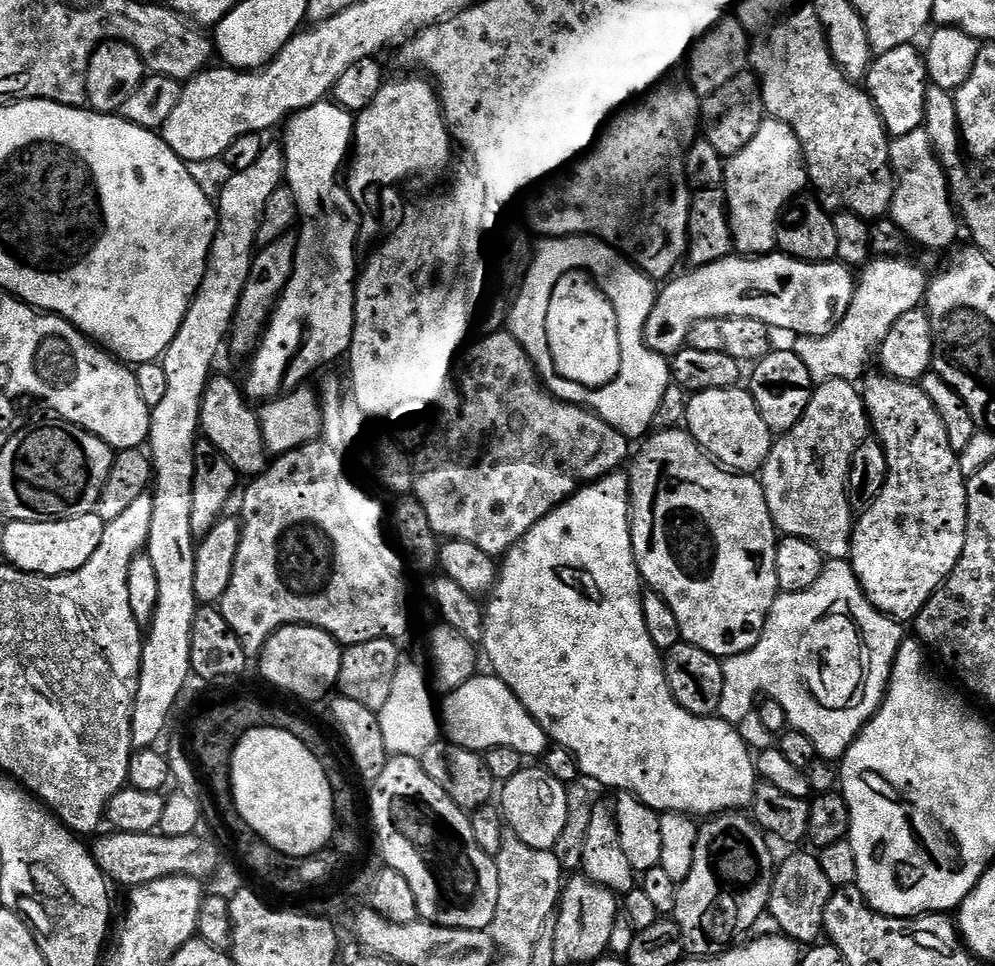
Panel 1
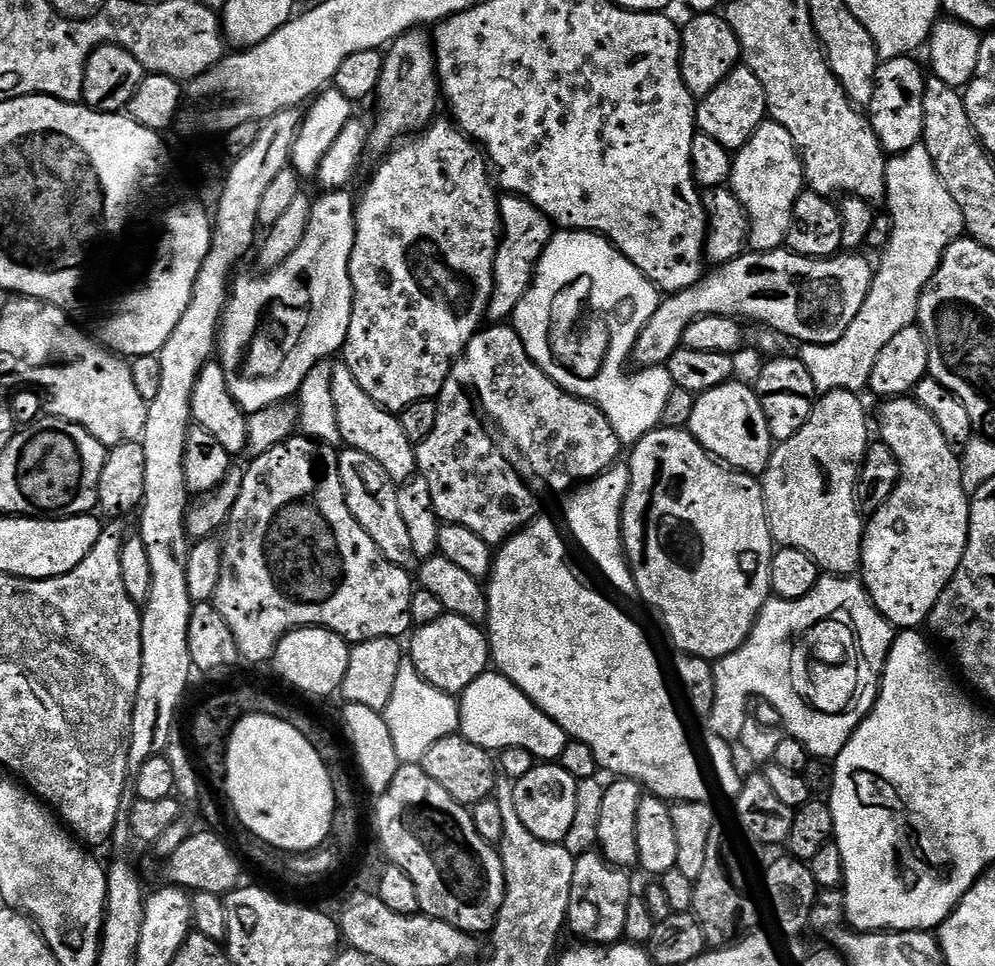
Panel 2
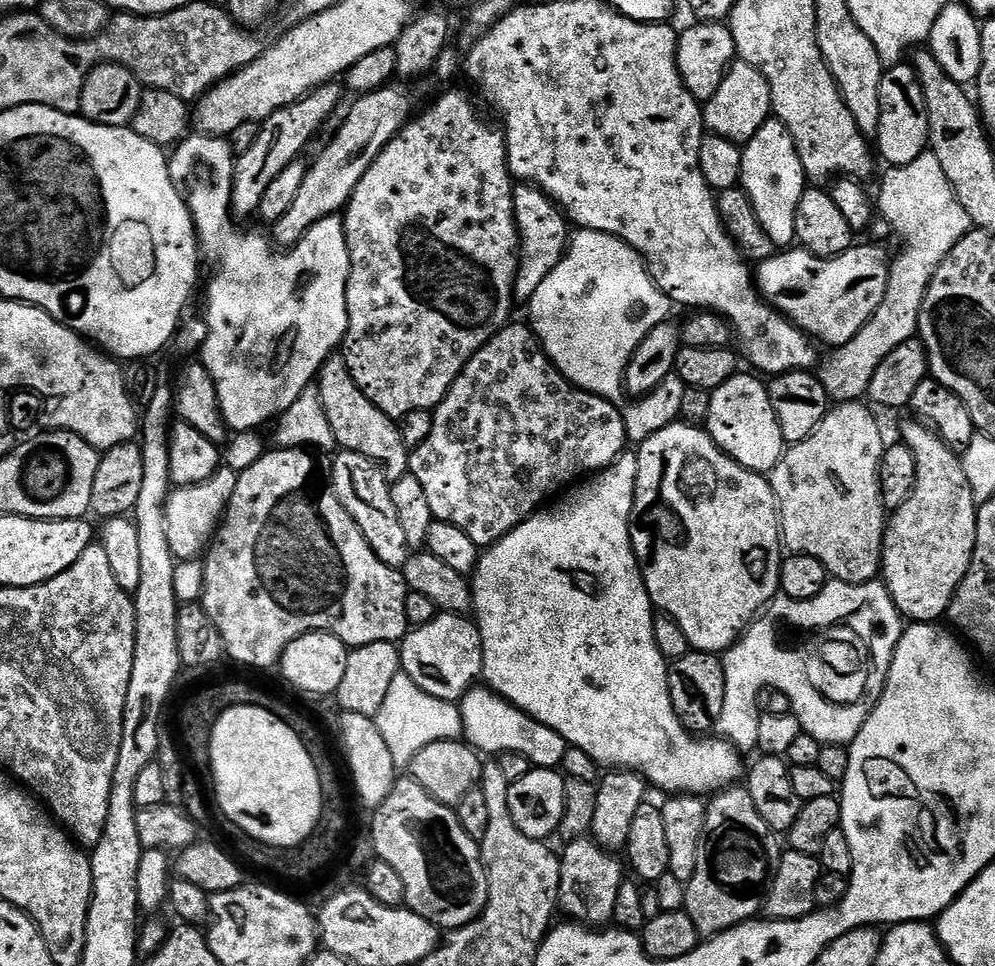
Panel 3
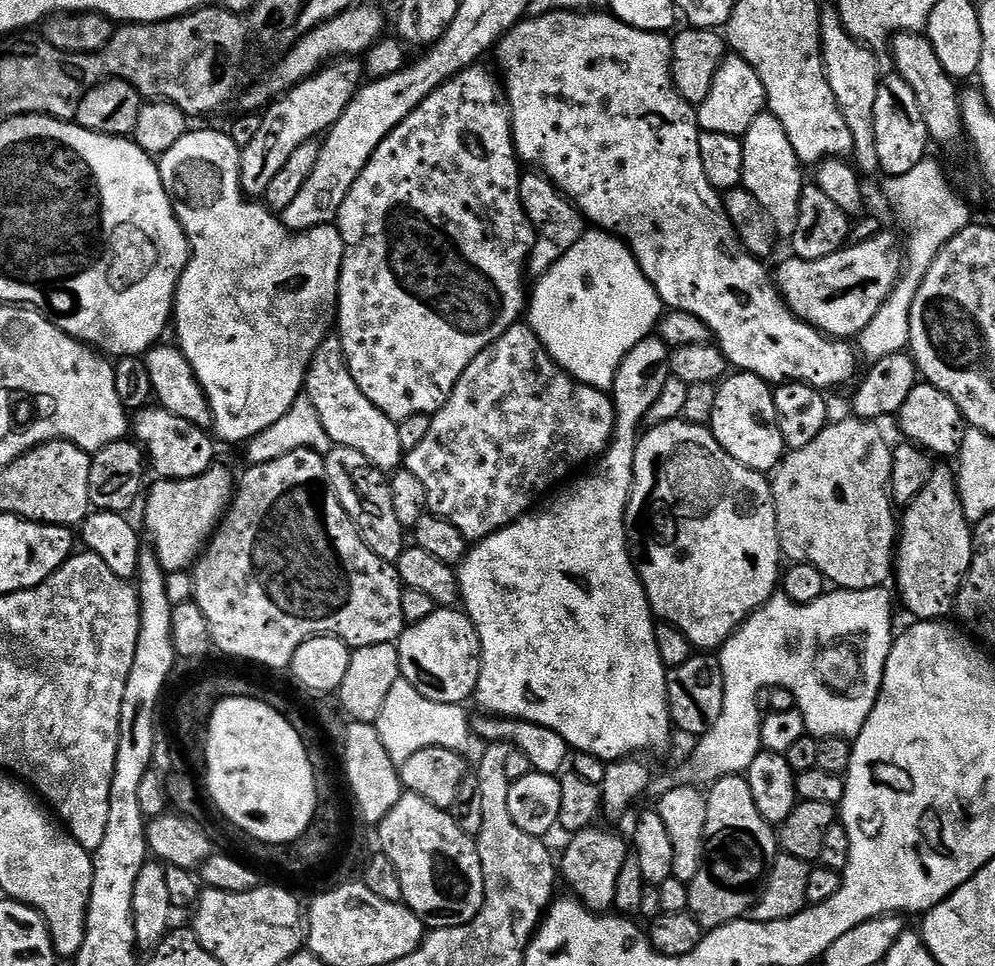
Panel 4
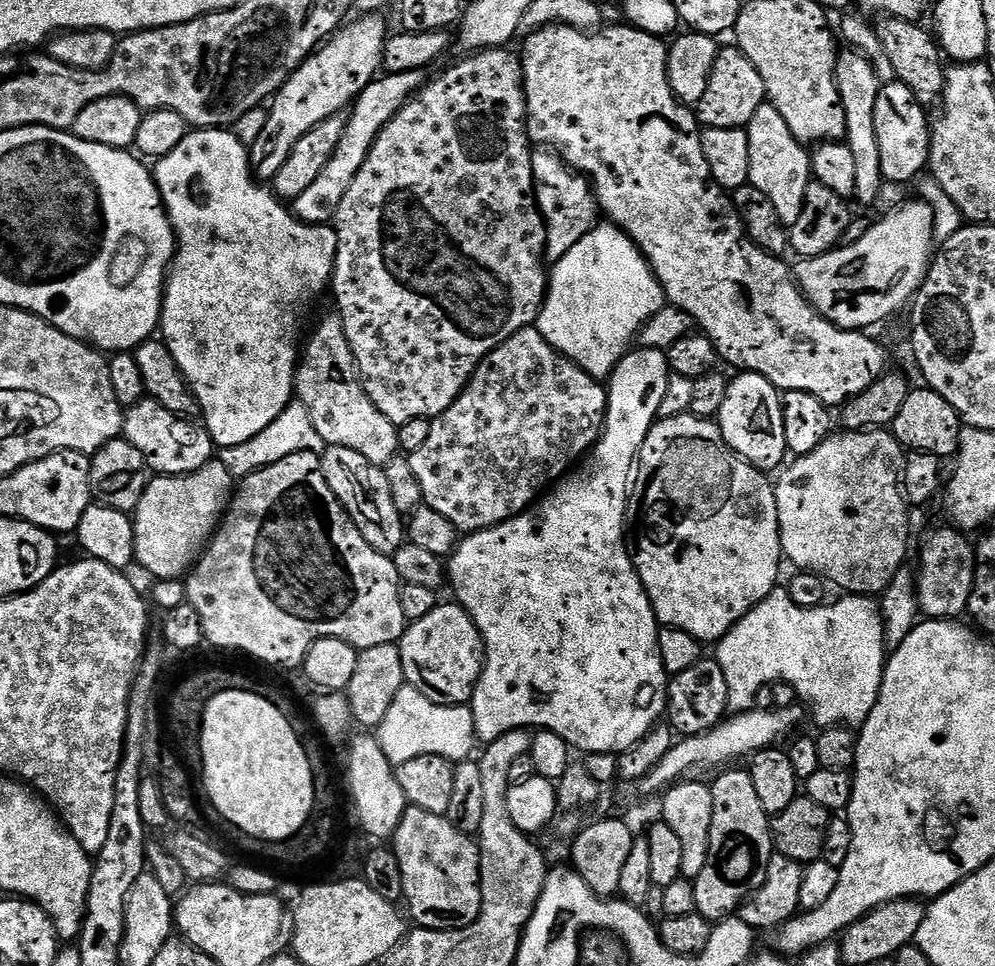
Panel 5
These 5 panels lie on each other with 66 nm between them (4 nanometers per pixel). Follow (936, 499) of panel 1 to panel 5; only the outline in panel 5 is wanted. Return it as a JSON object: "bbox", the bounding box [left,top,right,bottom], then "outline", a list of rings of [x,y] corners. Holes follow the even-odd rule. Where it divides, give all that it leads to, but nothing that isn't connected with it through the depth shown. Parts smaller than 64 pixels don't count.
{"bbox":[915,526,976,618],"outline":[[[947,526],[948,528],[940,528],[924,545],[920,548],[920,572],[915,573],[916,577],[916,598],[920,602],[920,612],[928,618],[960,618],[963,617],[968,611],[968,603],[970,602],[970,594],[972,593],[972,587],[974,586],[974,578],[976,577],[976,554],[973,545],[968,545],[969,537],[965,533],[957,530],[955,527]]]}

